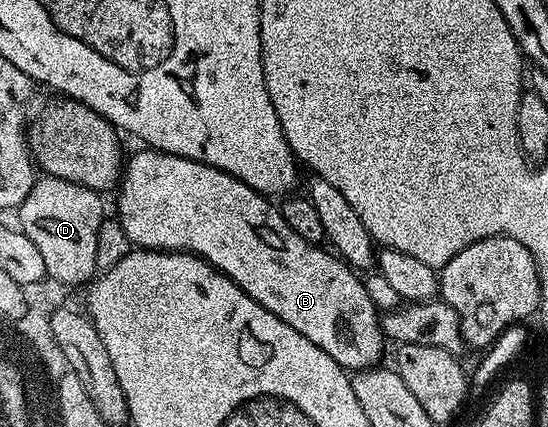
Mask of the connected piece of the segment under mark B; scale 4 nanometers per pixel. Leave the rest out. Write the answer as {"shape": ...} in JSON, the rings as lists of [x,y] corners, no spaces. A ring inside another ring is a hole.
{"shape":[[[142,147],[139,150],[139,153],[131,161],[129,158],[125,162],[120,188],[117,190],[117,193],[119,193],[116,219],[124,227],[124,233],[130,237],[131,246],[140,249],[165,249],[167,251],[194,253],[198,257],[204,258],[214,268],[221,270],[226,277],[233,279],[248,296],[256,299],[256,303],[260,303],[268,311],[272,311],[272,315],[276,315],[284,323],[288,323],[288,327],[300,331],[300,335],[304,335],[304,339],[316,343],[316,347],[320,347],[320,351],[332,355],[332,359],[336,359],[336,363],[347,371],[373,369],[381,362],[378,360],[382,357],[384,334],[379,309],[373,305],[372,299],[368,297],[368,291],[365,290],[363,285],[363,278],[351,266],[347,265],[341,257],[335,255],[329,248],[322,245],[313,245],[305,241],[300,235],[296,235],[296,231],[292,231],[292,227],[288,227],[288,223],[284,223],[281,208],[271,198],[262,196],[252,187],[245,185],[240,179],[236,179],[216,167],[193,161],[187,157],[177,157],[171,153],[164,153],[149,147]]]}

